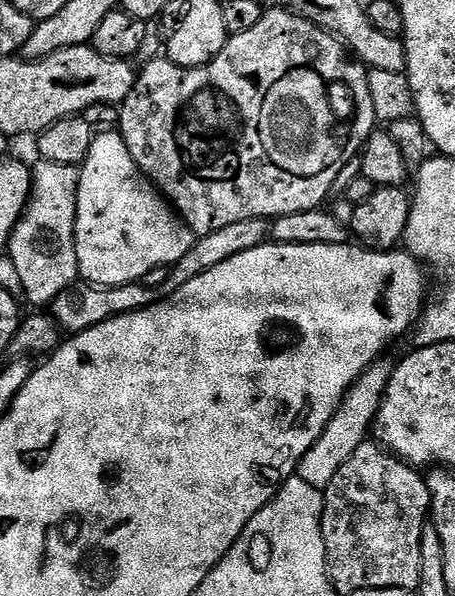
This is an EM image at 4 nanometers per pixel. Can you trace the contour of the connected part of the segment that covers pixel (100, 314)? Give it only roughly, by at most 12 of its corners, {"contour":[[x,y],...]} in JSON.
{"contour":[[266,218],[206,237],[170,268],[163,287],[78,283],[51,316],[66,334],[169,298],[211,267],[266,244]]}

